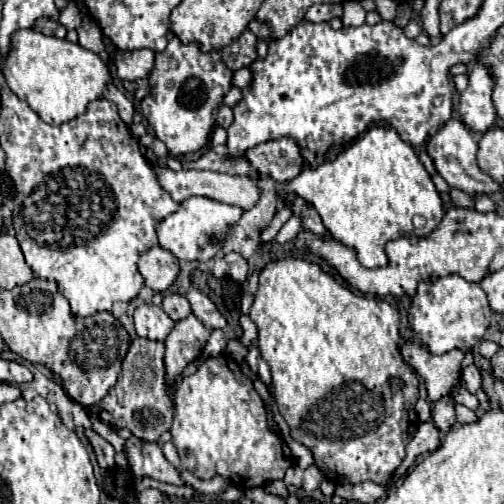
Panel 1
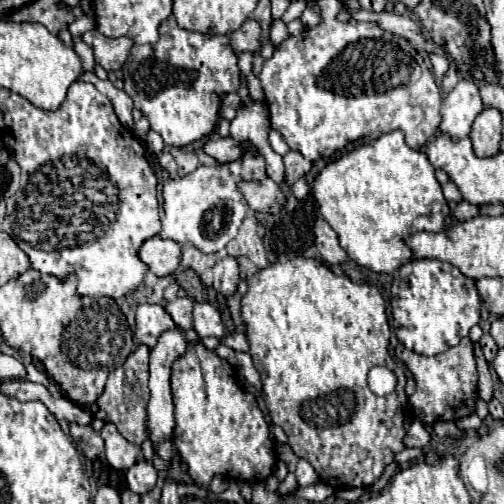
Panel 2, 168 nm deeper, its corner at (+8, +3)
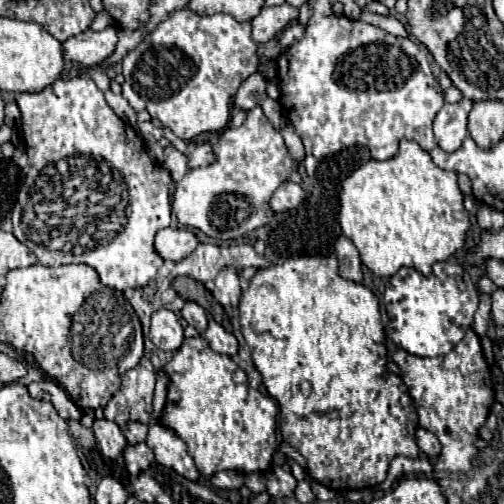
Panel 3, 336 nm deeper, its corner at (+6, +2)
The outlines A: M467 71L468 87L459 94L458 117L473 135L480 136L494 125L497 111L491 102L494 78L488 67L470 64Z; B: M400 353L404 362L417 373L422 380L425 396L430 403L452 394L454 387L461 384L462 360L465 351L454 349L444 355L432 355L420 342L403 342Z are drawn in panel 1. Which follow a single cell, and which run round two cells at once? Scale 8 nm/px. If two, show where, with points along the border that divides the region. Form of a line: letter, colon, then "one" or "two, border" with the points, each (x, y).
A: one
B: one

